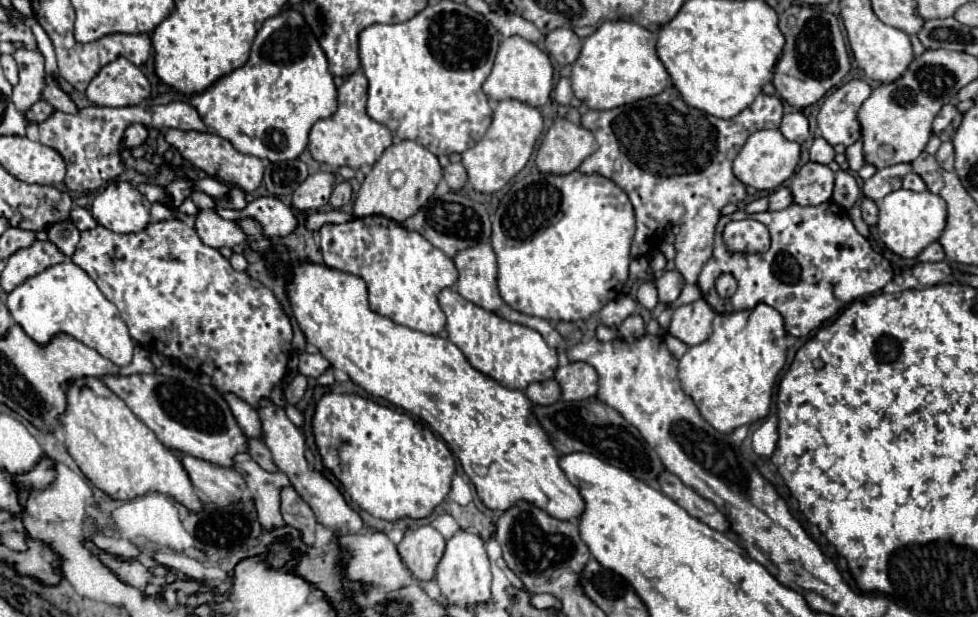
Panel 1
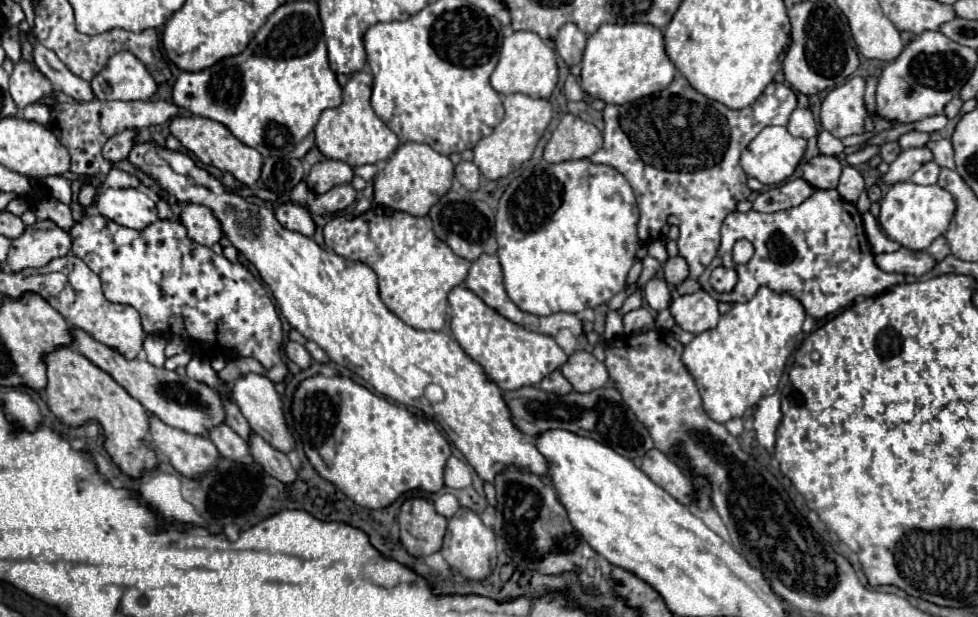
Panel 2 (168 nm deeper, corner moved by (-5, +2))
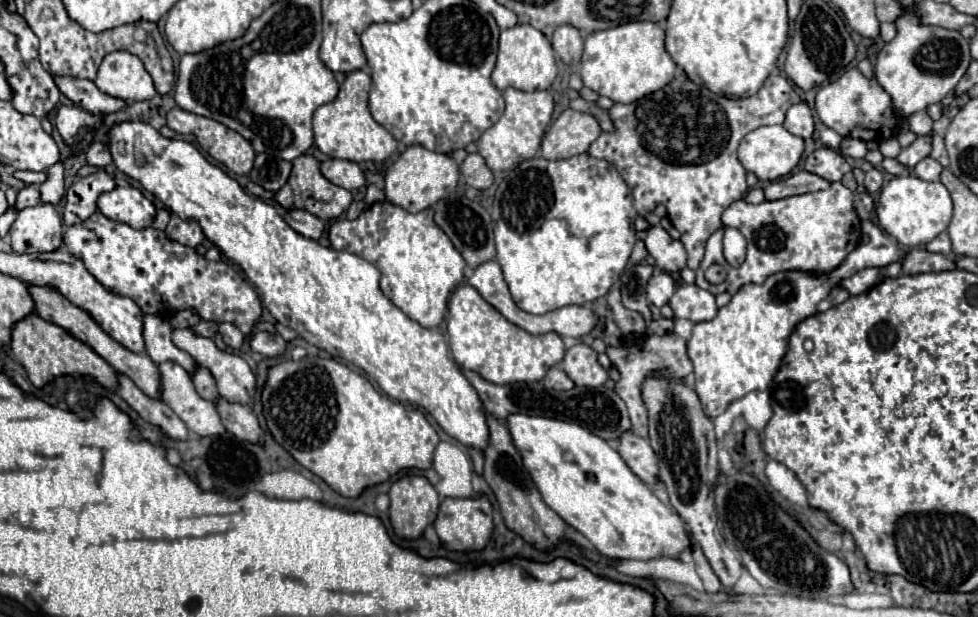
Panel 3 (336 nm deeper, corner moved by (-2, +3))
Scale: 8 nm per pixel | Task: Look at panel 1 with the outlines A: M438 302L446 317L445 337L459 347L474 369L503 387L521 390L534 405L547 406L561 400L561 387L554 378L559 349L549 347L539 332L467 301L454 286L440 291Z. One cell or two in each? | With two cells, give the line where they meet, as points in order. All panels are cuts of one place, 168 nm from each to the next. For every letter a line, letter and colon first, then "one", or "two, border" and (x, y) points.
A: two, border (553, 378), (533, 381), (524, 391)

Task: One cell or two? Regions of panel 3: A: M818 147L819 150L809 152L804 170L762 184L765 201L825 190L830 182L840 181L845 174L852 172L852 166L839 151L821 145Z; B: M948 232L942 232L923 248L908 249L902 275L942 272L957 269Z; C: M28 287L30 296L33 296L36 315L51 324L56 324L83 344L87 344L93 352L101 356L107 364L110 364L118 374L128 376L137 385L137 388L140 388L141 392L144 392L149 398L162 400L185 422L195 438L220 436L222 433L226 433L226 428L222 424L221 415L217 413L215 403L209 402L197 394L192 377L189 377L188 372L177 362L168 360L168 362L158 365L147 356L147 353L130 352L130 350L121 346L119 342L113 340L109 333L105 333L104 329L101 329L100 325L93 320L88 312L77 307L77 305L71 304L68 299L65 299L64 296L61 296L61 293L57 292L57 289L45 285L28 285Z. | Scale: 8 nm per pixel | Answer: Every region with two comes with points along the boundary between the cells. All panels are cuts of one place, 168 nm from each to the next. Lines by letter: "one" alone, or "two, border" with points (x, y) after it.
A: two, border (804, 170), (816, 173), (829, 183)
B: two, border (922, 248), (931, 252), (944, 253), (952, 257)
C: two, border (159, 365), (160, 396), (162, 399)

